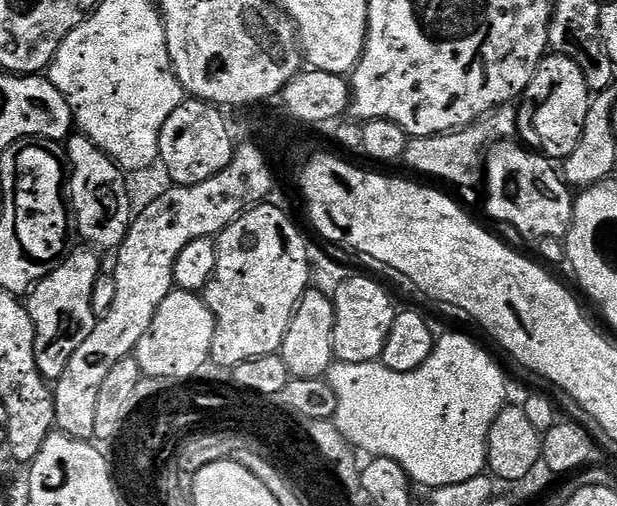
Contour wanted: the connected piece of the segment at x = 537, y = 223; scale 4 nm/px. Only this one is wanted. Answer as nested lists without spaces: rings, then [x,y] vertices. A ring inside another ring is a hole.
[[[499,138],[486,149],[485,152],[485,184],[487,180],[487,208],[499,220],[512,224],[519,232],[528,232],[533,238],[545,235],[566,237],[571,228],[573,218],[573,192],[566,180],[563,179],[560,169],[542,151],[530,152],[522,148],[511,138]]]

